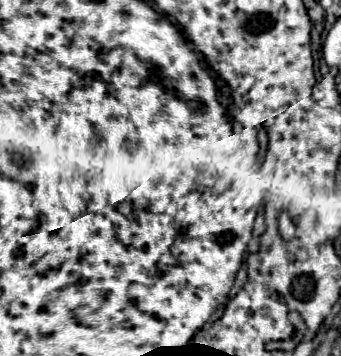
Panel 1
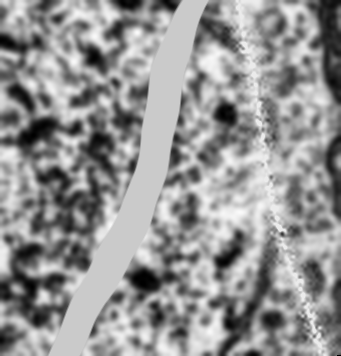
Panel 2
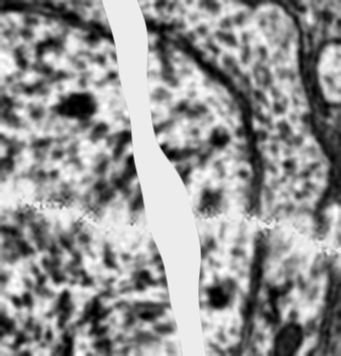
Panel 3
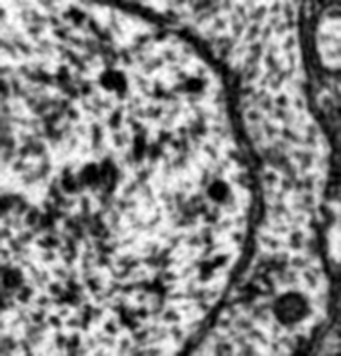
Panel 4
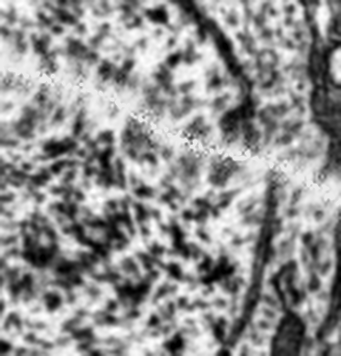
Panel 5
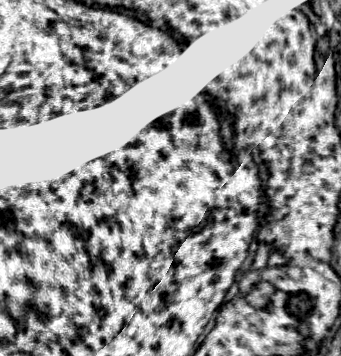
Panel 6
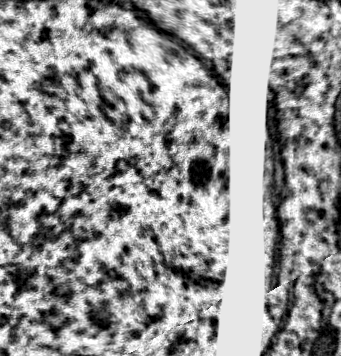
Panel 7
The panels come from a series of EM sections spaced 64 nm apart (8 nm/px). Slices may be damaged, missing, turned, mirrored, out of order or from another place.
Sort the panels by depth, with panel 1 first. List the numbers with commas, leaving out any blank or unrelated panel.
1, 6, 4, 3, 2, 5, 7

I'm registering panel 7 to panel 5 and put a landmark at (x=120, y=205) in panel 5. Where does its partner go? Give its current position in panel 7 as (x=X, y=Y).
(x=97, y=214)

